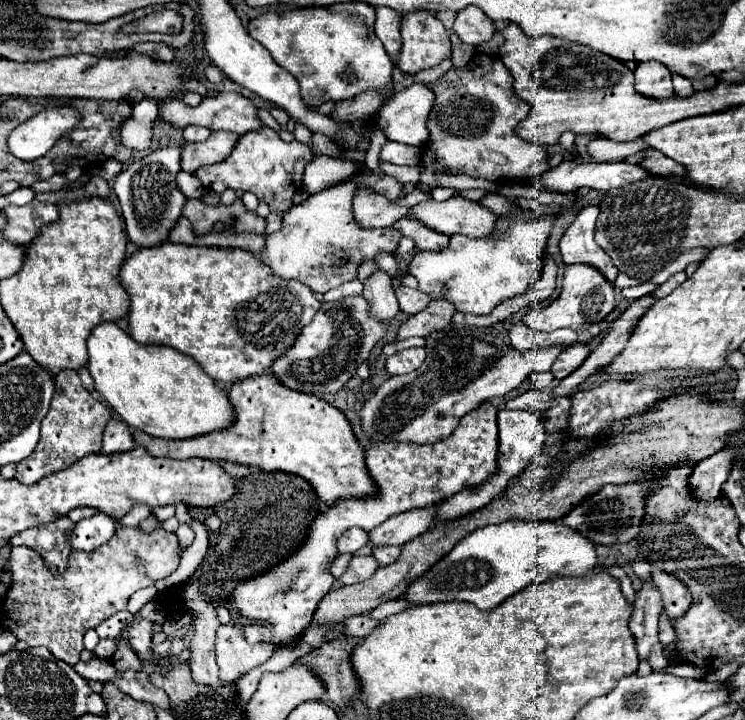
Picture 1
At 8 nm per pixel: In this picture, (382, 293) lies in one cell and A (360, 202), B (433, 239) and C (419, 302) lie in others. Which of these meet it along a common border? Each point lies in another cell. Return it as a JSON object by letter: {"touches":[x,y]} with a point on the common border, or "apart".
{"A":"apart","B":"apart","C":{"touches":[396,300]}}

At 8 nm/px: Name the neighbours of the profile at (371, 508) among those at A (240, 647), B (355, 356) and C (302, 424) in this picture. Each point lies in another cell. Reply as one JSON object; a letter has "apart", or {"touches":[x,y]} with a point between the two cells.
{"A":{"touches":[255,643]},"B":"apart","C":{"touches":[362,495]}}

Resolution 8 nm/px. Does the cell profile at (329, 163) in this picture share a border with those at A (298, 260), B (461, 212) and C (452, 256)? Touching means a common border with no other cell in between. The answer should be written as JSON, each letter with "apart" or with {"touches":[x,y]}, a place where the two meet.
{"A":{"touches":[338,183]},"B":"apart","C":"apart"}

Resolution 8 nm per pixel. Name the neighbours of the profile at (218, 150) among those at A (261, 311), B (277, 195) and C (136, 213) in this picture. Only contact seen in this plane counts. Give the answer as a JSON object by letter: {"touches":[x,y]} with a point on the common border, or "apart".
{"A":"apart","B":{"touches":[219,162]},"C":{"touches":[181,158]}}

